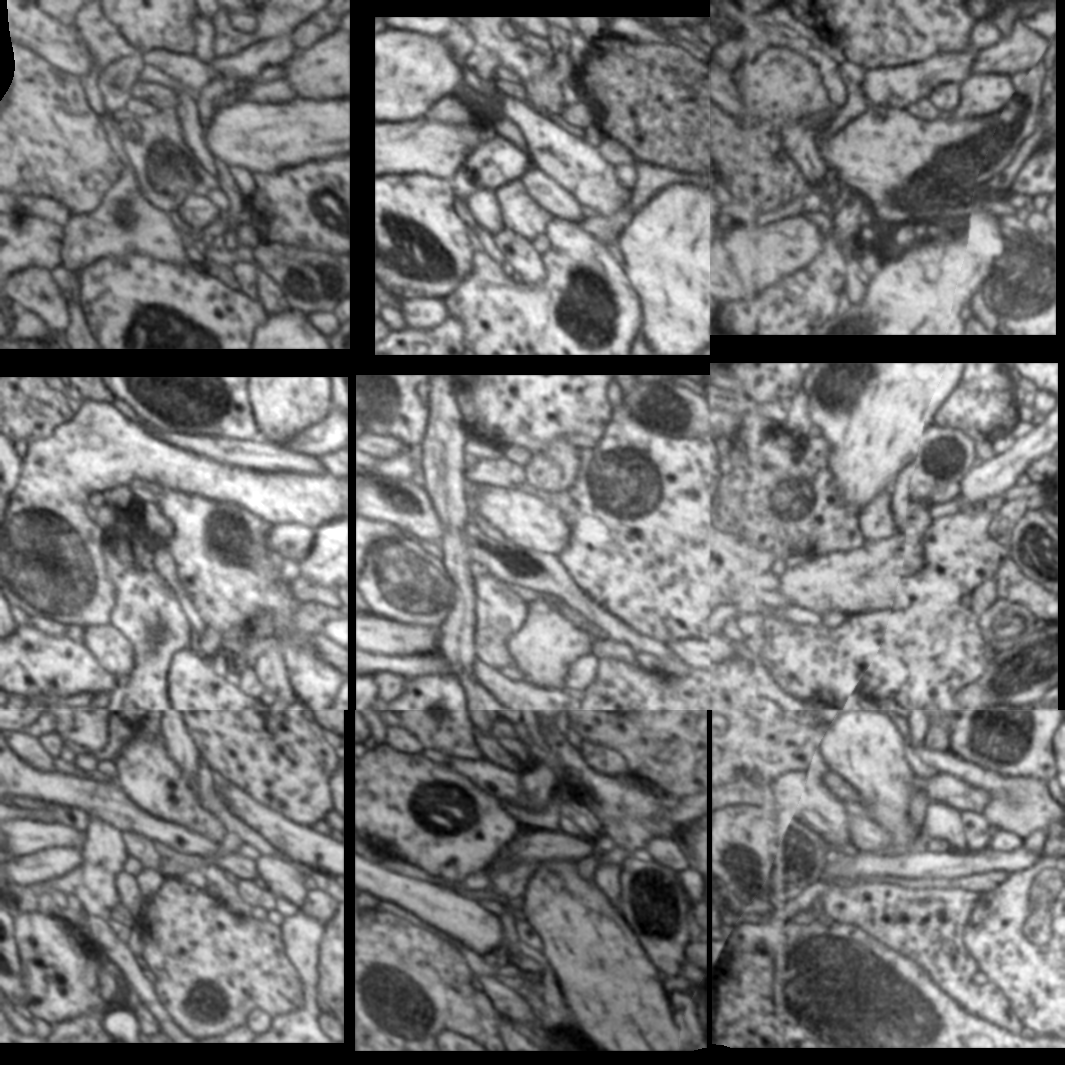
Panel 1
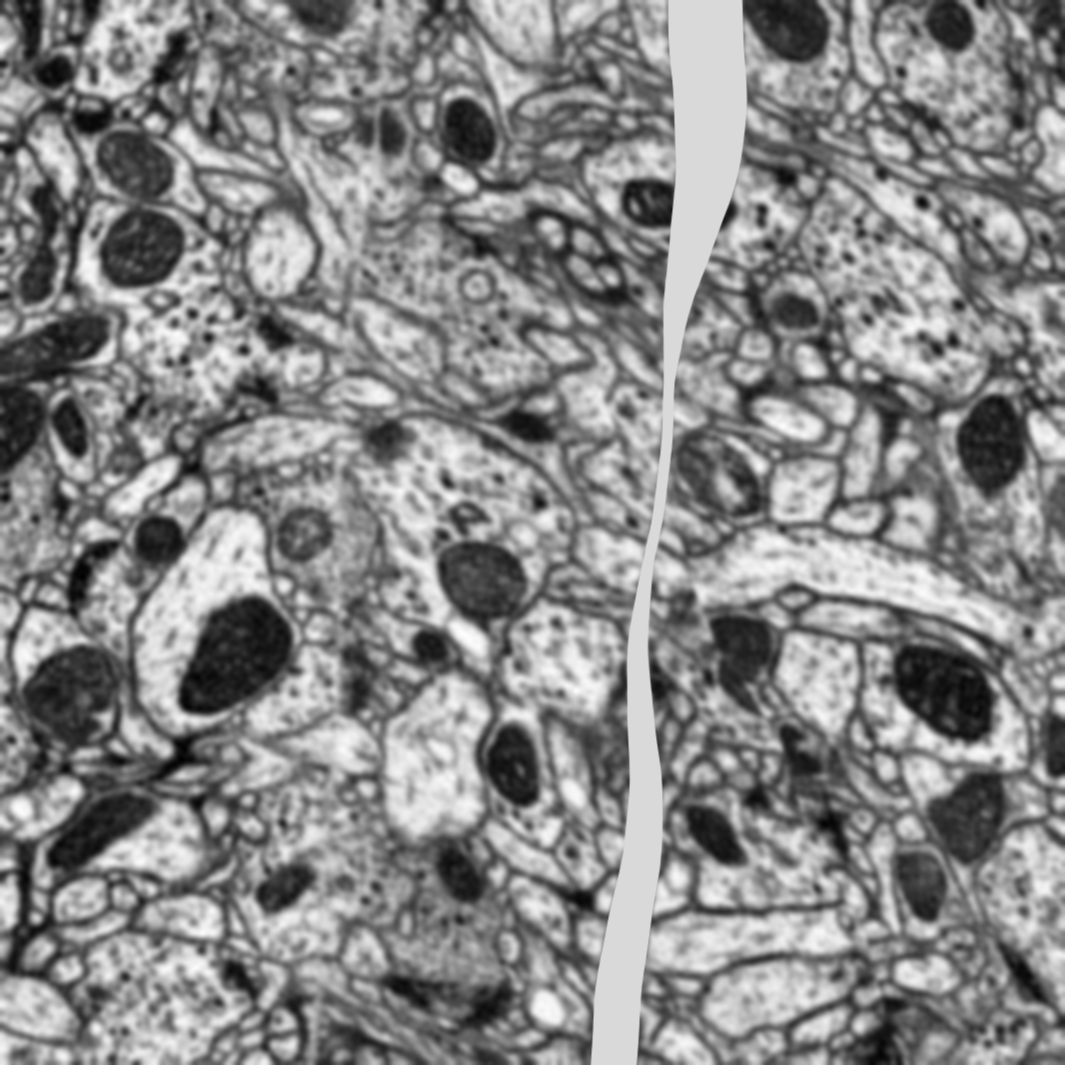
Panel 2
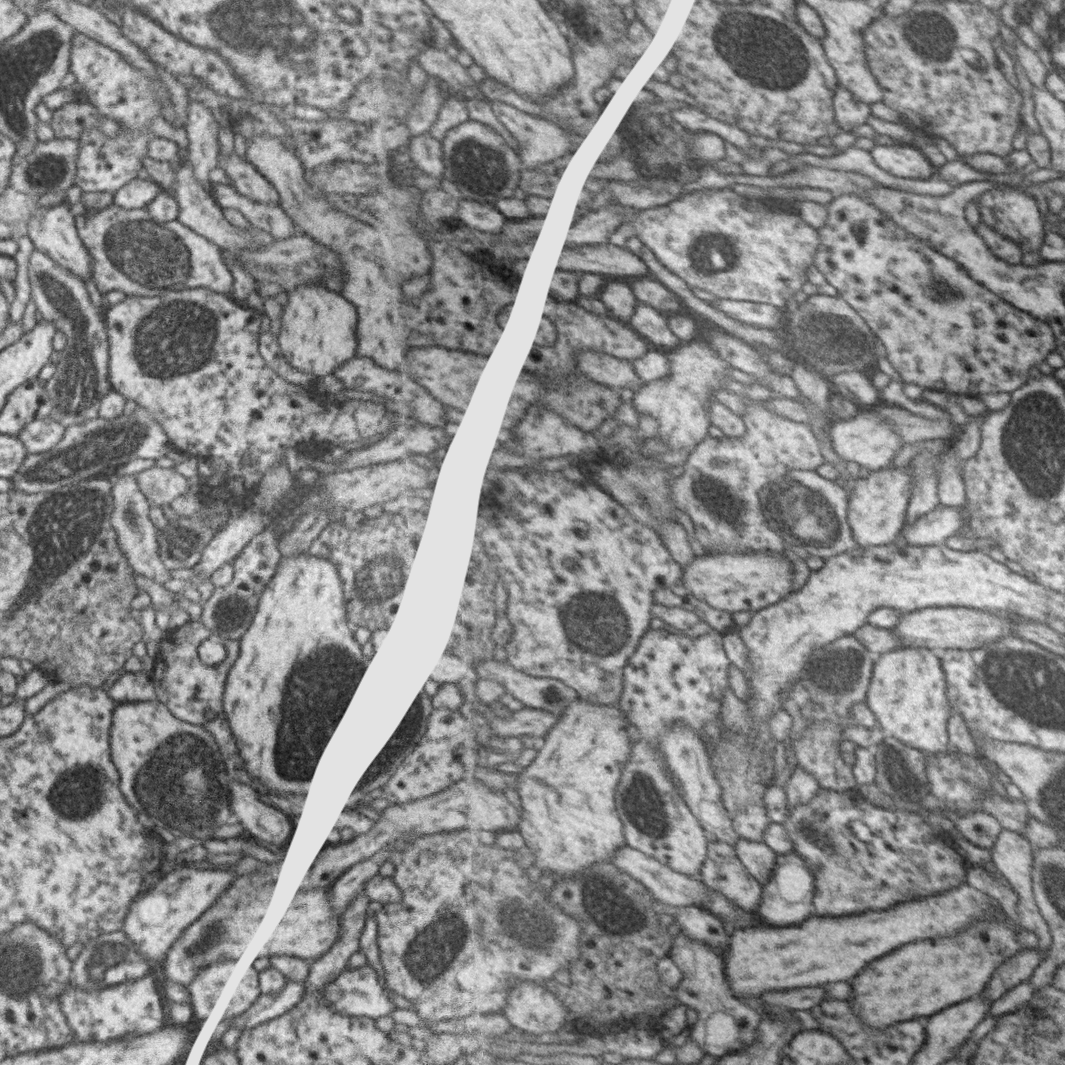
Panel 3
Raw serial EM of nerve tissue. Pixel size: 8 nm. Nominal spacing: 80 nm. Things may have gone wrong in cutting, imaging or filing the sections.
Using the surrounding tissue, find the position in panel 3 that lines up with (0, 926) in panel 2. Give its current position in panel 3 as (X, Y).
(147, 1029)

